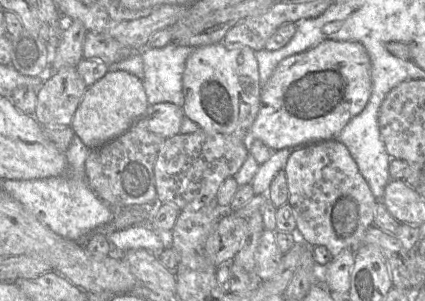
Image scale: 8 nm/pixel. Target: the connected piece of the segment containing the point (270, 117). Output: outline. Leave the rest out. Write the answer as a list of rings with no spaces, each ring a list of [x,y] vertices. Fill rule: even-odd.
[[[324,40],[280,61],[267,83],[261,87],[260,109],[248,136],[261,140],[275,151],[338,140],[347,123],[364,110],[371,94],[371,62],[364,46],[356,41]]]

